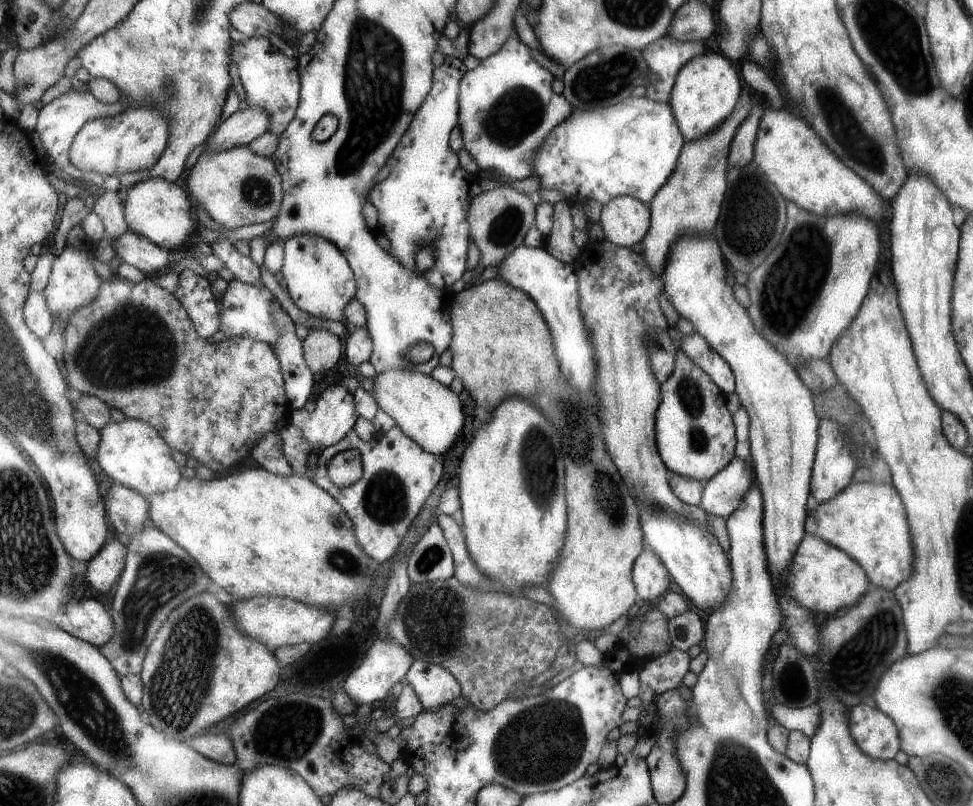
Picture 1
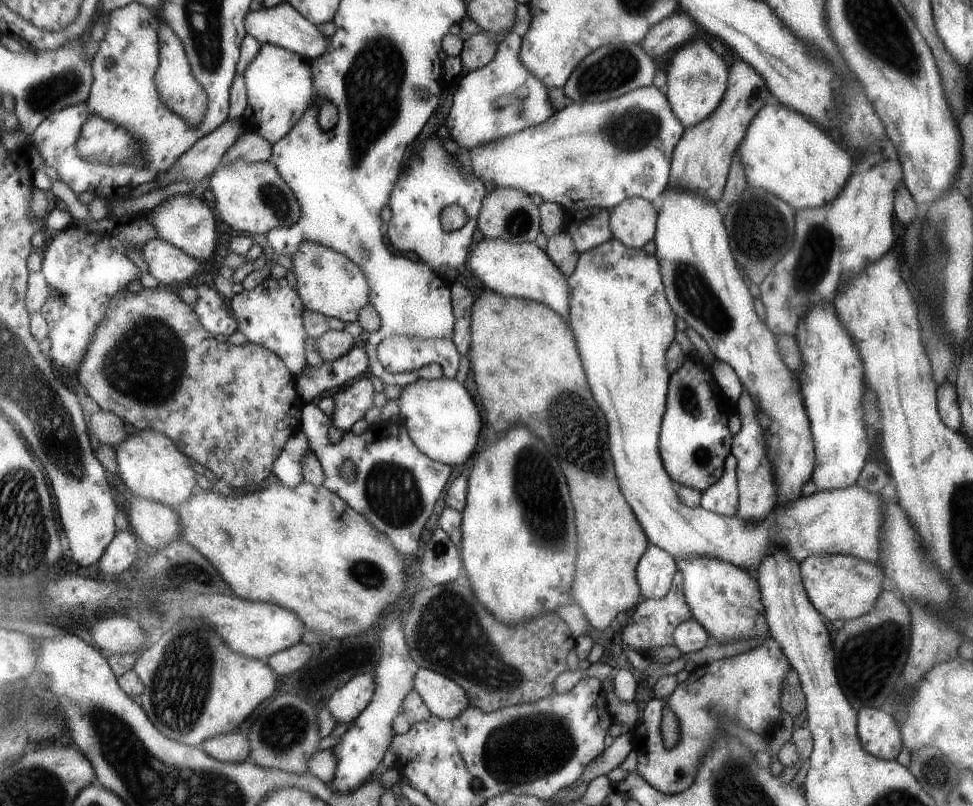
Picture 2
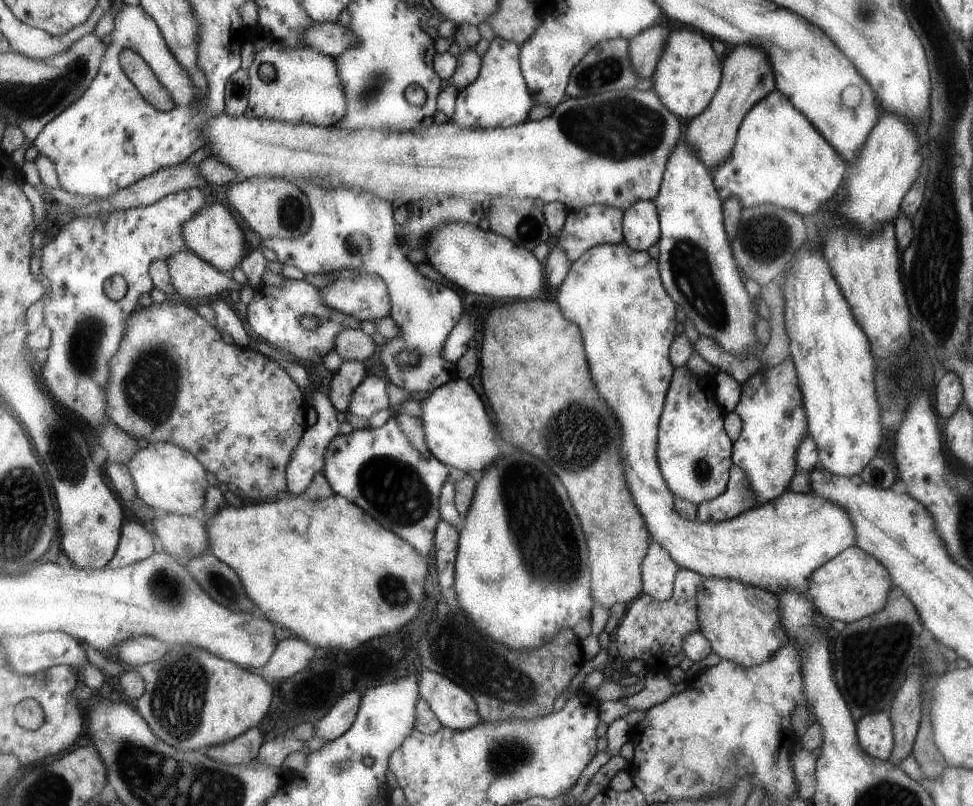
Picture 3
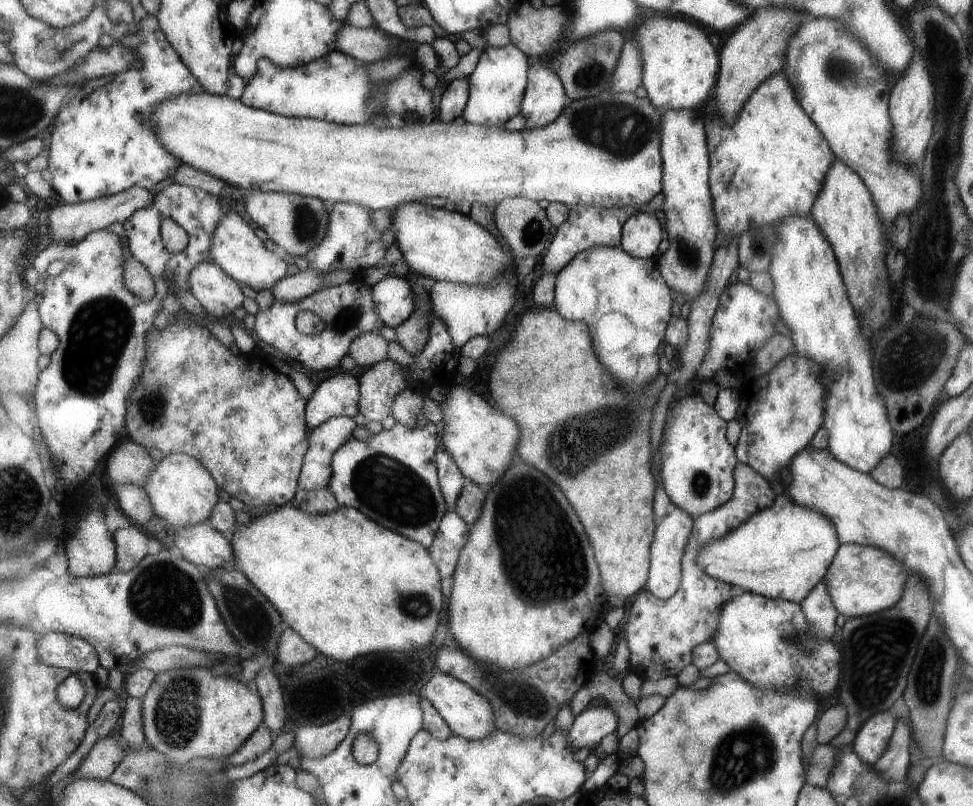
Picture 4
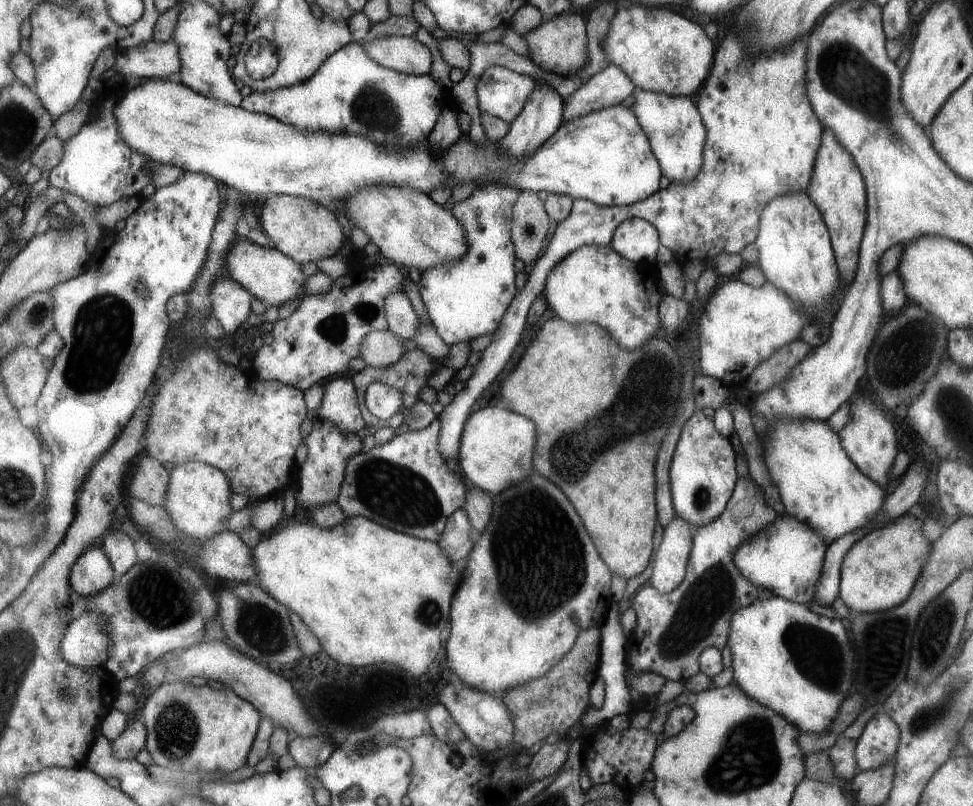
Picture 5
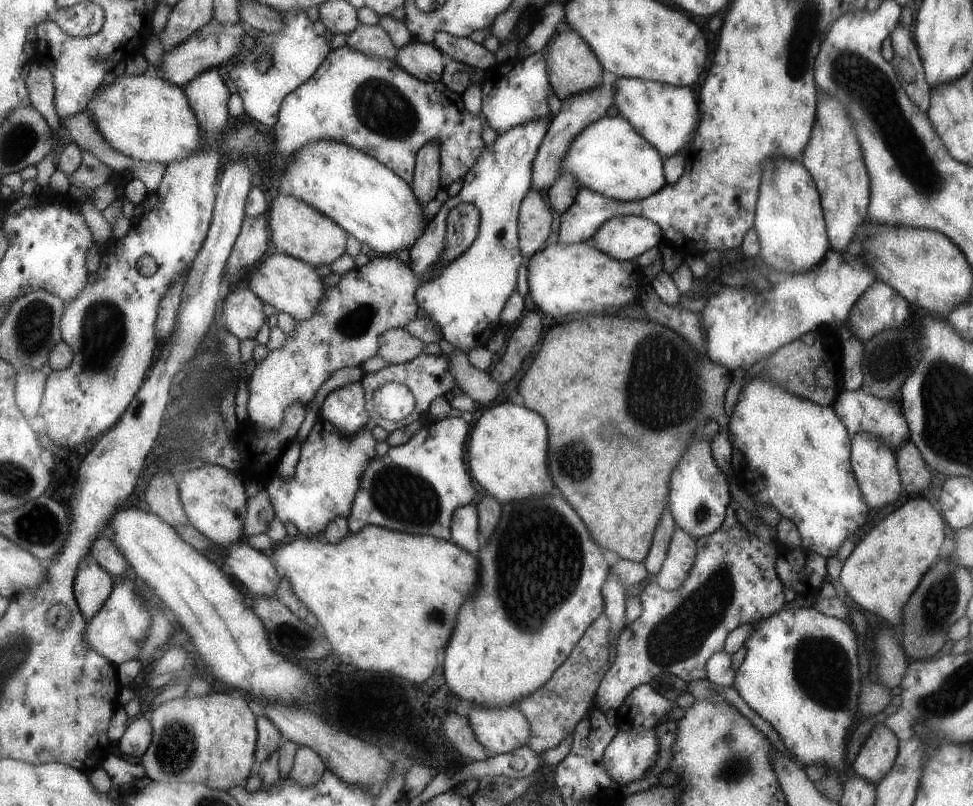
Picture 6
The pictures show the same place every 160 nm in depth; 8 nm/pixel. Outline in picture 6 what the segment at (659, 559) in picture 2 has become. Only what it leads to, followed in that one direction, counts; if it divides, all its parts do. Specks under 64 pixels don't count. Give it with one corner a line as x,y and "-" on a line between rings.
679,527
673,531
658,573
652,578
659,588
670,591
685,584
697,556
697,542

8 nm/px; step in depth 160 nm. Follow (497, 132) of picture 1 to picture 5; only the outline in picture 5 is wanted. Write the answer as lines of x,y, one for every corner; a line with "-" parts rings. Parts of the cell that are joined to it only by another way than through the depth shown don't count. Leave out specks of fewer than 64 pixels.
493,65
487,67
477,83
482,112
511,124
523,112
538,80
530,74

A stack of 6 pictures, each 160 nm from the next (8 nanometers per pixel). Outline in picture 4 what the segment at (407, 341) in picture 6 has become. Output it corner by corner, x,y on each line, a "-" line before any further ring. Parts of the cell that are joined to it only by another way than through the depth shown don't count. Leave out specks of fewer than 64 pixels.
367,331
353,341
349,355
358,365
375,366
389,358
389,341
376,331

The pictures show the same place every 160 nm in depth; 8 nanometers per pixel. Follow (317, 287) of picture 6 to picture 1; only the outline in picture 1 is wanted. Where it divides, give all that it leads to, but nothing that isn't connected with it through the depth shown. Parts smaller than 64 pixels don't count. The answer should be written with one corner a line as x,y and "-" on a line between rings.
162,178
141,181
126,194
124,211
129,226
133,232
150,238
167,250
181,248
189,240
189,236
196,232
191,200
187,193
175,182

